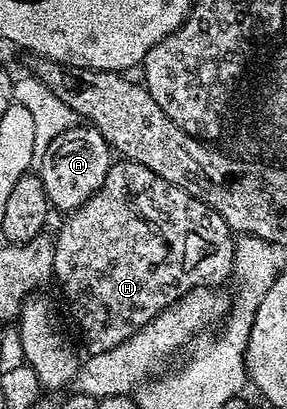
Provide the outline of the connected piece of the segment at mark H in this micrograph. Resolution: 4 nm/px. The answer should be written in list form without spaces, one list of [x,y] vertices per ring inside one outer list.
[[[117,160],[110,165],[103,184],[90,196],[79,209],[68,215],[65,227],[55,234],[53,244],[53,278],[61,285],[61,294],[69,301],[69,310],[77,321],[77,326],[82,330],[81,338],[85,341],[86,351],[89,354],[107,352],[115,348],[115,344],[123,344],[135,332],[139,332],[155,316],[159,316],[169,306],[174,306],[183,296],[190,294],[192,290],[203,290],[206,288],[217,288],[222,284],[224,278],[228,279],[233,273],[233,243],[235,235],[229,229],[227,220],[219,216],[207,204],[203,204],[198,198],[192,198],[183,188],[163,180],[163,176],[155,176],[151,168],[143,168],[143,164],[128,160]]]

